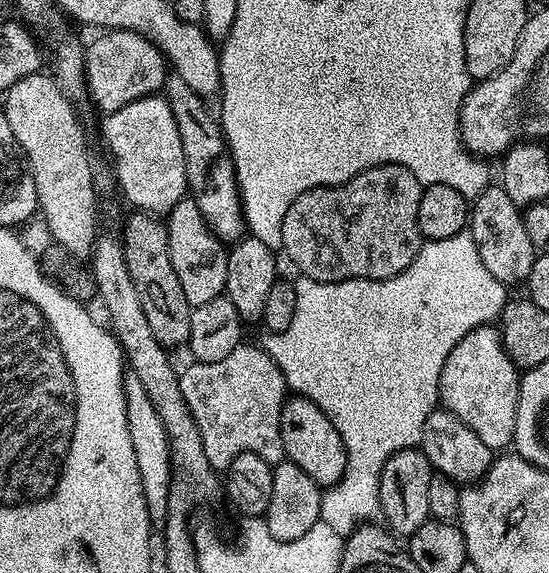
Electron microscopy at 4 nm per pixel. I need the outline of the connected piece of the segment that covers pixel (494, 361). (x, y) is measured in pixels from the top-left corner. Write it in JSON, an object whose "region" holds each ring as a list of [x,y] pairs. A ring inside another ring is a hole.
{"region":[[[483,326],[464,334],[464,338],[456,342],[452,354],[448,354],[444,370],[440,370],[438,398],[441,407],[460,418],[484,446],[506,450],[514,443],[519,383],[519,369],[508,358],[497,327]]]}

